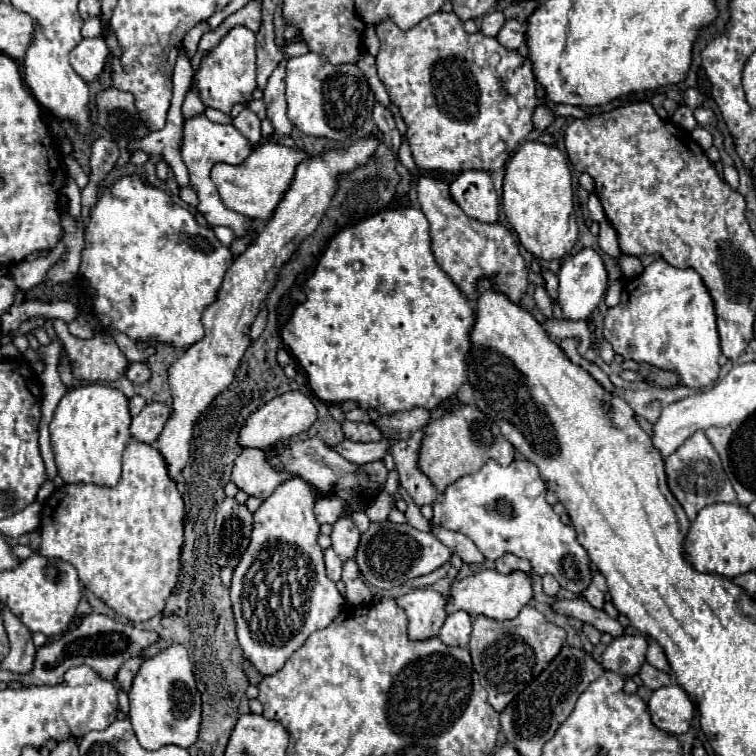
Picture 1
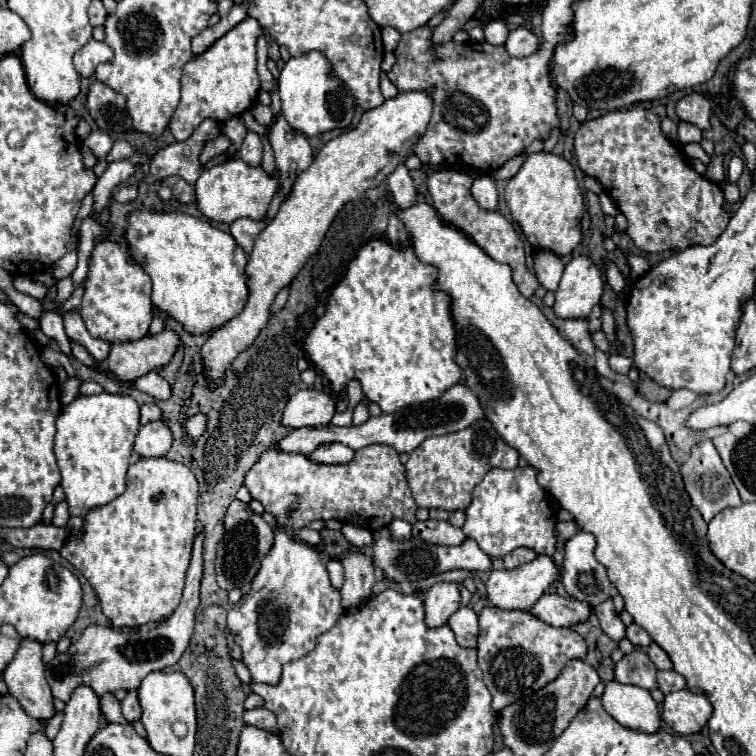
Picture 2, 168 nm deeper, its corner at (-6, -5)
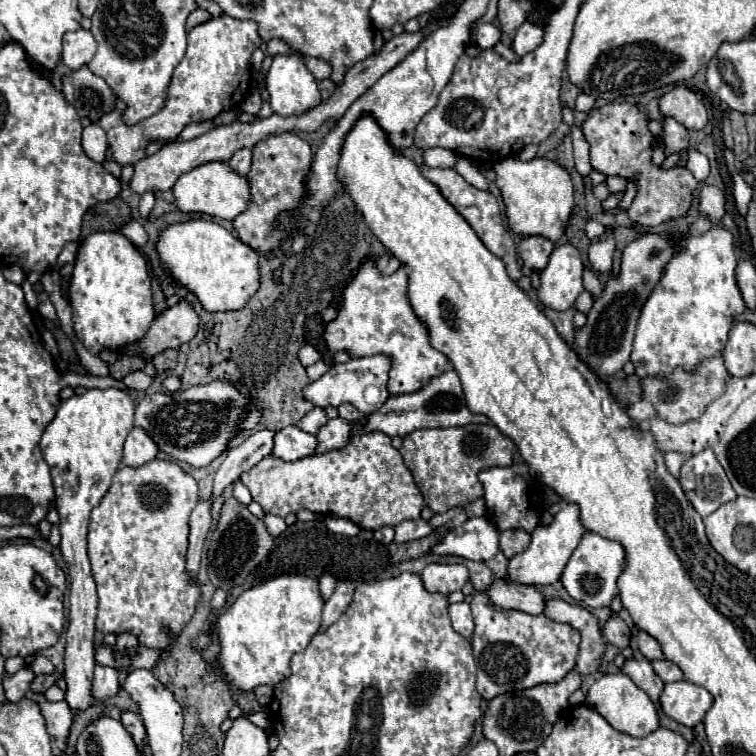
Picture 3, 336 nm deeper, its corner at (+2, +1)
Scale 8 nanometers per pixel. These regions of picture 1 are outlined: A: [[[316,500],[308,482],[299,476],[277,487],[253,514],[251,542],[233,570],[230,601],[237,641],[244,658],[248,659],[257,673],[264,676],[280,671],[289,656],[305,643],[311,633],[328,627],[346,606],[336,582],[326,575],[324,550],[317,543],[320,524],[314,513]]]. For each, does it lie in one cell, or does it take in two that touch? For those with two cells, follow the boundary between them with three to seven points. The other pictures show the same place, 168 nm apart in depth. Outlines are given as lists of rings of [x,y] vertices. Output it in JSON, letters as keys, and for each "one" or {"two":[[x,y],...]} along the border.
{"A":"one"}

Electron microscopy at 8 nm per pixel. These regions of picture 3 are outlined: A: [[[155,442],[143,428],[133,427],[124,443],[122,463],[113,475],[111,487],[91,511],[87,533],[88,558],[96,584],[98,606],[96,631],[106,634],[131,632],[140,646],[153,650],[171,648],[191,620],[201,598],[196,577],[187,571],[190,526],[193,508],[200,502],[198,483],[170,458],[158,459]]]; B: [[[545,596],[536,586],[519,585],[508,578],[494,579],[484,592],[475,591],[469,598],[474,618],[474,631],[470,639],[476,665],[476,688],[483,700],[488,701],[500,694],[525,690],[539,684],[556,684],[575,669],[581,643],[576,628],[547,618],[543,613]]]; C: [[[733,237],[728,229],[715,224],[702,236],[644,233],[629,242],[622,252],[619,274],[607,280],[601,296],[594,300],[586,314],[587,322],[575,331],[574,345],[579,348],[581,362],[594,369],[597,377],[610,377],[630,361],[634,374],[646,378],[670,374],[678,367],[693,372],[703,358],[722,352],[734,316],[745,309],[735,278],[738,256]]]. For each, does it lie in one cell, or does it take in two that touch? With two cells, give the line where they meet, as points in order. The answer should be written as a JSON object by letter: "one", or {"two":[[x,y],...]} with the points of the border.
{"A":{"two":[[157,457],[140,466],[121,464]]},"B":{"two":[[485,592],[488,599],[500,607],[520,609],[533,614],[541,613]]},"C":{"two":[[686,236],[679,244],[681,250],[664,266],[662,275],[640,309],[630,360]]}}

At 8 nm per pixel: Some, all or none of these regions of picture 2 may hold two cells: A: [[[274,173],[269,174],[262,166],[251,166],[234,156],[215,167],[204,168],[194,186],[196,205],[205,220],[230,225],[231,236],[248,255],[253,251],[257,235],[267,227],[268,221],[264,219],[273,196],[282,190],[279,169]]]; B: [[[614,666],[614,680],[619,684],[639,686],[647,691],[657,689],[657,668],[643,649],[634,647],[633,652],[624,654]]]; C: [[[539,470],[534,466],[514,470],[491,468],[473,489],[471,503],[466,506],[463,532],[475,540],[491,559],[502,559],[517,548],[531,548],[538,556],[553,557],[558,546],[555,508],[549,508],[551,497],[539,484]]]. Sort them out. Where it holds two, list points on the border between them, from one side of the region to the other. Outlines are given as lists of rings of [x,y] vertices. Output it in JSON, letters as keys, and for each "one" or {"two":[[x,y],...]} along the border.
{"A":{"two":[[263,220],[240,218],[235,219],[229,224]]},"B":"one","C":"one"}

